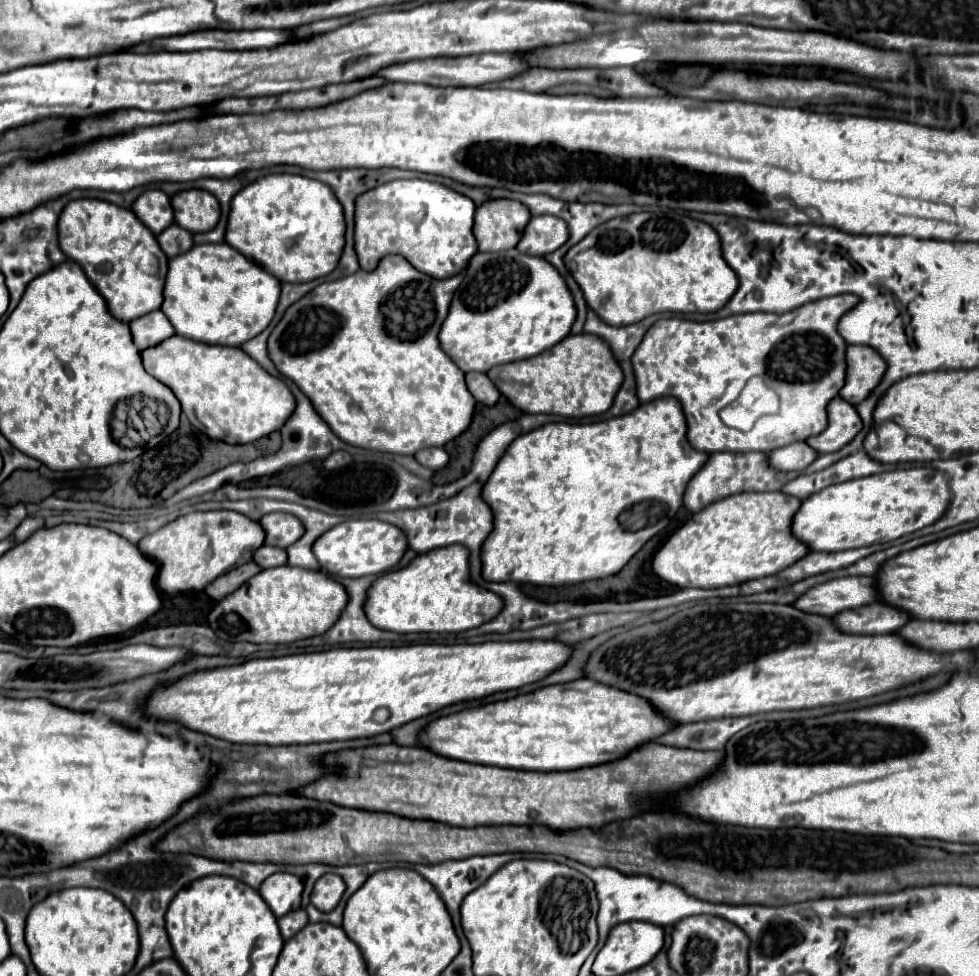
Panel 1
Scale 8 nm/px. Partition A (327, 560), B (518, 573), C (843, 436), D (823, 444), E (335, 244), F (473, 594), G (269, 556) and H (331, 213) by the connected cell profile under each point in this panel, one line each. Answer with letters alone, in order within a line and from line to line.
A
B
C D
E H
F
G

